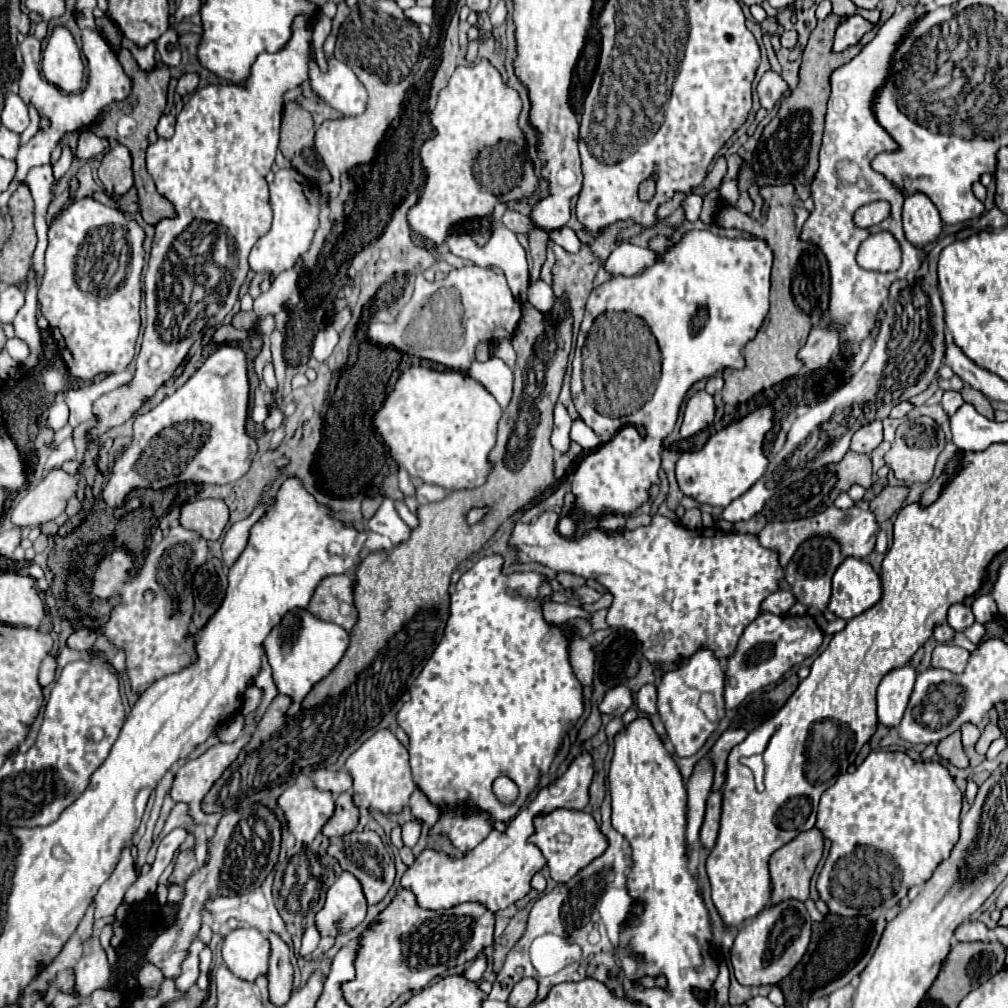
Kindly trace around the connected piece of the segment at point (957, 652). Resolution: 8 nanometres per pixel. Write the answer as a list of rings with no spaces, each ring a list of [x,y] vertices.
[[[939,644],[933,650],[931,666],[961,674],[961,670],[965,670],[965,666],[967,666],[967,660],[969,660],[969,652],[965,648],[955,646],[955,644]]]

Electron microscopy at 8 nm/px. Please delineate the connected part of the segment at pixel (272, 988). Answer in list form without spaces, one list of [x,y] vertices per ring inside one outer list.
[[[269,932],[271,942],[271,960],[269,960],[269,996],[275,1006],[283,1006],[289,1000],[291,986],[293,986],[293,964],[291,964],[291,950],[287,942],[283,942],[277,934]]]

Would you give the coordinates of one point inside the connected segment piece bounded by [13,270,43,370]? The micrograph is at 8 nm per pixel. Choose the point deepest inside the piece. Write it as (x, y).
(25, 324)

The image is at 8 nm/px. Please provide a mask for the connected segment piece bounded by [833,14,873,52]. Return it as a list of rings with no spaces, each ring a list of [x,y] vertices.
[[[851,16],[851,18],[843,18],[843,22],[839,24],[837,28],[837,34],[835,34],[835,44],[833,44],[833,50],[835,52],[841,52],[853,44],[857,44],[861,40],[861,36],[865,32],[869,32],[873,28],[871,22],[867,22],[865,18],[861,16]]]

